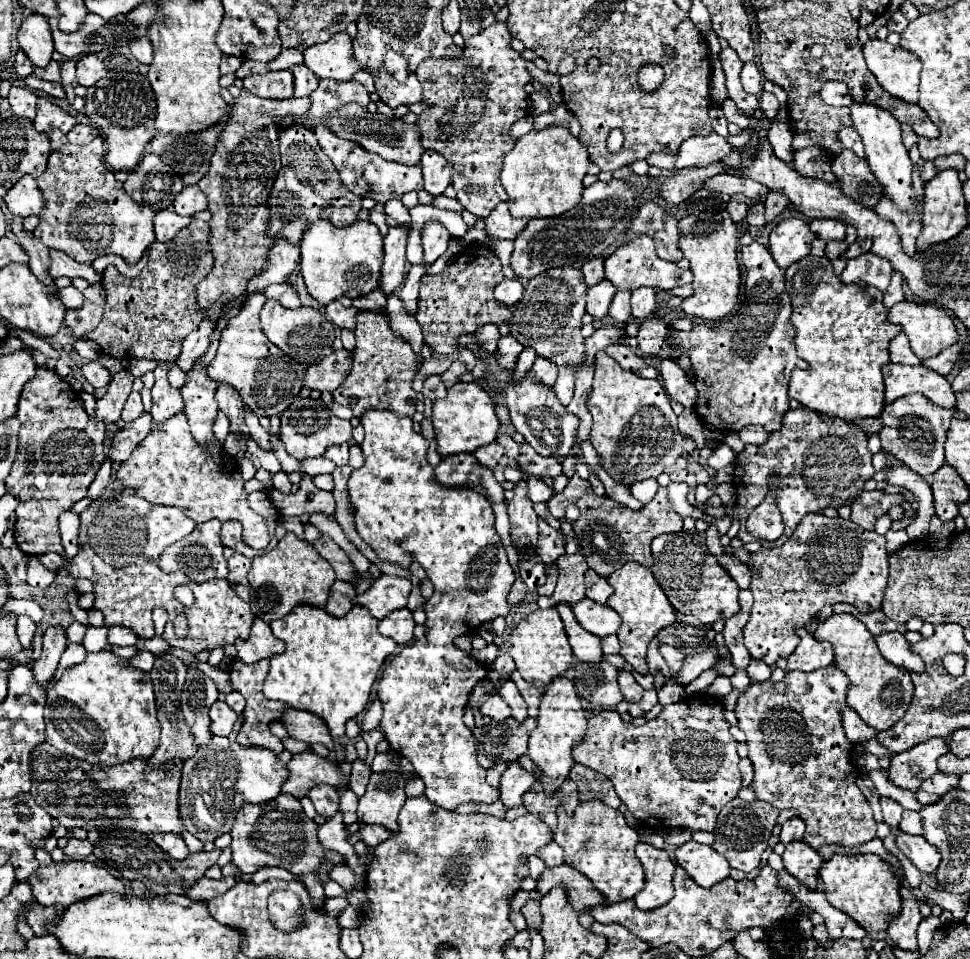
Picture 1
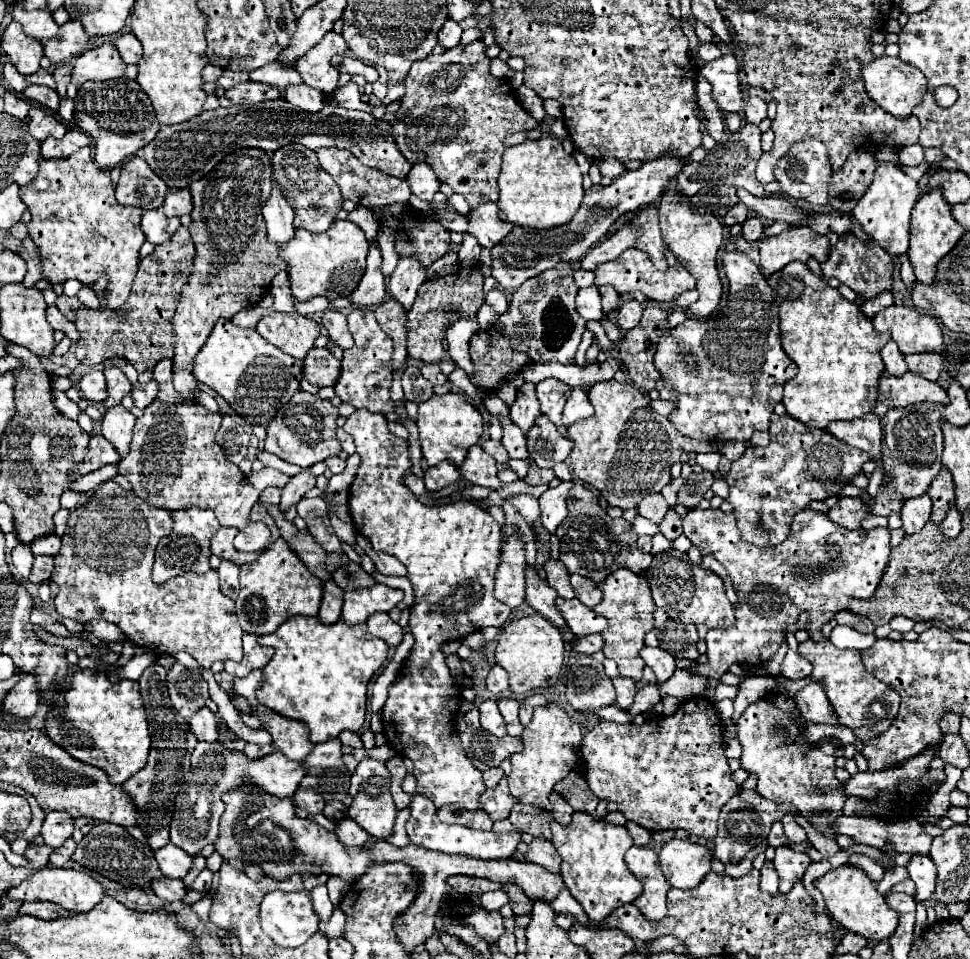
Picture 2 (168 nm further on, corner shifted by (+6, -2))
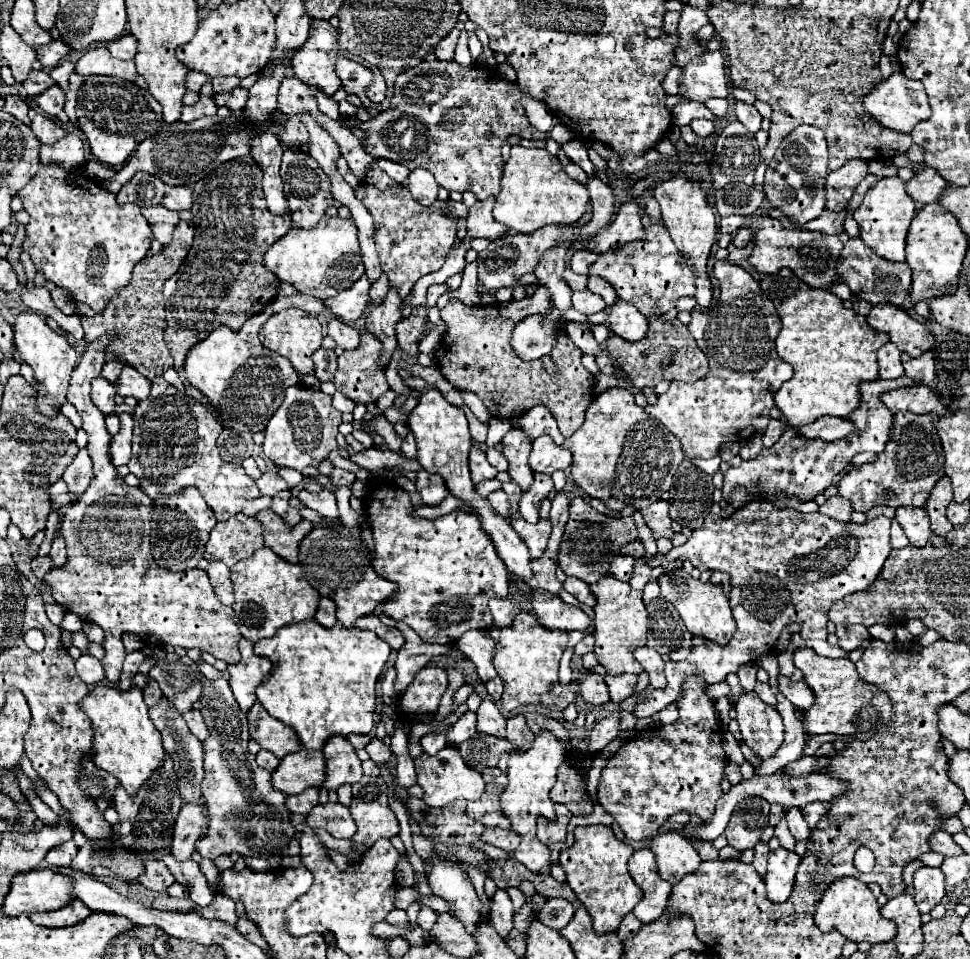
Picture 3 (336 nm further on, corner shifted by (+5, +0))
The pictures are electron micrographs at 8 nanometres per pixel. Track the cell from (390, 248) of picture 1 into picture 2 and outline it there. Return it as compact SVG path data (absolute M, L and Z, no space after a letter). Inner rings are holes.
M371 245L367 255L367 271L357 285L357 289L349 295L355 305L369 307L379 305L387 295L387 277L381 271L381 251L377 245Z

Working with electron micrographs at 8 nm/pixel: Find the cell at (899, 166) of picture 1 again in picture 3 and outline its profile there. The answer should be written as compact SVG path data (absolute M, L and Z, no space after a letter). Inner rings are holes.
M884 177L880 179L864 197L862 205L852 213L860 227L860 239L882 259L888 261L904 261L904 247L908 227L916 215L916 203L906 193L906 183L900 177Z

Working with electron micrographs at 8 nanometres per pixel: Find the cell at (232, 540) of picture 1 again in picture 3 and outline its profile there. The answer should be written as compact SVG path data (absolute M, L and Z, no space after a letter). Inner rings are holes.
M242 513L230 517L228 521L218 523L210 531L210 539L206 543L204 559L206 561L222 561L228 567L236 565L240 559L250 557L262 543L262 525L254 517L246 517Z

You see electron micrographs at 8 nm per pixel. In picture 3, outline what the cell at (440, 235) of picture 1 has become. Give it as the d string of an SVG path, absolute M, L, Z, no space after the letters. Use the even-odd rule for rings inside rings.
M390 287L388 295L378 307L372 307L366 315L366 329L382 343L384 351L378 359L378 367L386 367L392 359L392 353L396 349L396 331L394 325L402 319L400 311L400 295Z

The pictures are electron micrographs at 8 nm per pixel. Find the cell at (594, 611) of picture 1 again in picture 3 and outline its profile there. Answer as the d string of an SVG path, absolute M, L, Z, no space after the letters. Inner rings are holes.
M532 589L530 595L532 595L532 607L536 619L546 629L582 631L592 623L592 619L580 607L564 603L558 595L552 595L546 589Z

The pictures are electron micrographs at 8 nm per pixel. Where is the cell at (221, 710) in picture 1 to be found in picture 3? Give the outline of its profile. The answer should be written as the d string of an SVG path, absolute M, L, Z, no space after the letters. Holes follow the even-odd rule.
M190 709L190 711L186 711L186 713L184 713L184 719L186 719L186 723L188 723L188 727L190 727L192 735L196 735L200 741L204 741L204 739L206 739L206 735L210 735L210 731L208 731L208 727L206 727L206 723L204 723L204 719L202 719L200 711Z

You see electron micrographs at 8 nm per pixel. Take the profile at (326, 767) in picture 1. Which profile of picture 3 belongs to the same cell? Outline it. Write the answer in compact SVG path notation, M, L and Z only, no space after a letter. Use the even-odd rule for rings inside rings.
M334 735L324 745L326 783L328 791L336 791L344 783L358 783L362 779L362 761L346 737Z

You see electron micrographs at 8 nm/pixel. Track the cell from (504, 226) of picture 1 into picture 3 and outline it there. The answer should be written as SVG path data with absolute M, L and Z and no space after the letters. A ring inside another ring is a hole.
M494 197L476 201L468 209L468 237L496 239L508 231L508 227L504 227L492 217L492 207L494 207Z

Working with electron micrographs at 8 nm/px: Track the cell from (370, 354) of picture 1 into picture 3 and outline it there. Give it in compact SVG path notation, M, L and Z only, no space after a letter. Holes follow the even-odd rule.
M362 333L360 345L354 351L344 351L338 357L338 371L334 385L354 403L374 403L390 387L386 383L384 371L376 367L382 343L370 333Z

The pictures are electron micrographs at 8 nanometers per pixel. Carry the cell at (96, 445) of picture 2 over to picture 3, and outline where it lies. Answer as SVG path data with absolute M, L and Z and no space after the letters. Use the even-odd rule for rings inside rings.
M82 449L76 455L76 459L68 465L62 479L66 481L70 495L80 495L86 491L86 487L90 485L90 479L92 479L92 459L88 457L86 449Z

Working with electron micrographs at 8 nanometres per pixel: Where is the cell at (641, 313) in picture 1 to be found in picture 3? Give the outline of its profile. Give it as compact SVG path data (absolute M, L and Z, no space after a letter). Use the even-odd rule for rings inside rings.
M618 299L608 311L608 329L626 339L626 341L640 341L648 331L648 319L632 305Z

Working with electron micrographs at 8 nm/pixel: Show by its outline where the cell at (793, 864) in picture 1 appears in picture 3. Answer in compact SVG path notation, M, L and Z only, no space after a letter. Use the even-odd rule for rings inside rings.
M778 847L768 853L768 871L764 875L766 897L774 903L784 903L794 887L794 875L798 869L800 857L794 851Z

